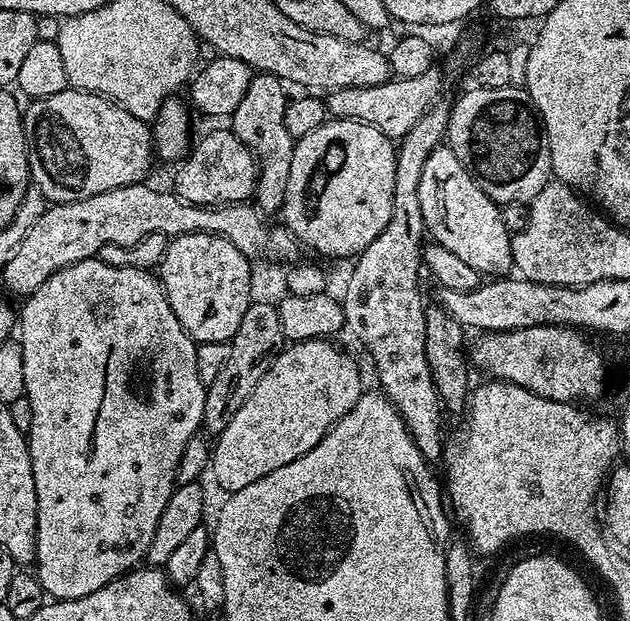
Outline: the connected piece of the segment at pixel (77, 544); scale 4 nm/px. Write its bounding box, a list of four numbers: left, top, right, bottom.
[19,257,207,600]

